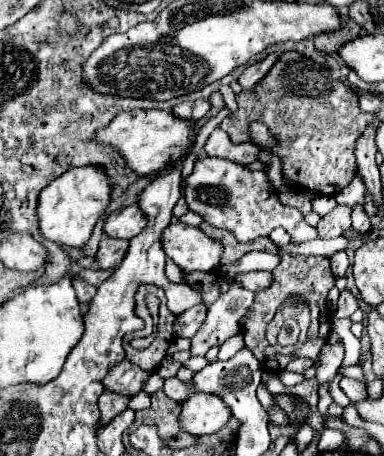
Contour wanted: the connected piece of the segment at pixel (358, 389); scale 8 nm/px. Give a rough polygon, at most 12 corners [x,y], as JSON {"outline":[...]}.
{"outline":[[340,379],[340,389],[354,403],[366,397],[366,385]]}

